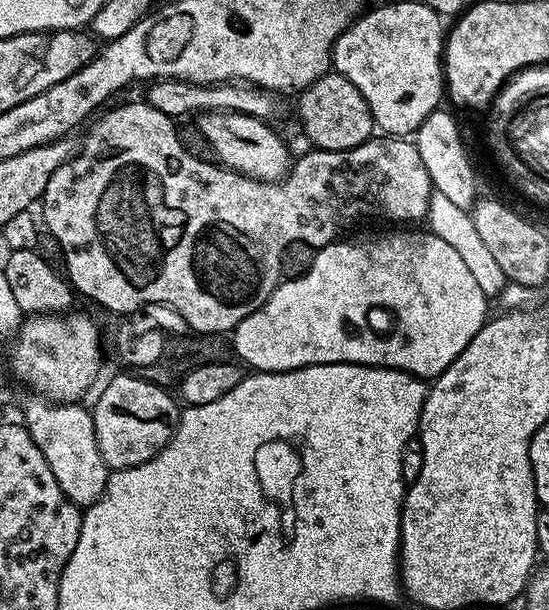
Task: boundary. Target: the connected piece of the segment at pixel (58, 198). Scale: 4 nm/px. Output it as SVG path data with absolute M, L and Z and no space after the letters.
M147 101L128 102L125 106L116 106L109 114L99 115L100 123L88 134L88 139L82 142L82 149L75 158L71 158L54 176L50 176L50 184L46 184L46 192L42 199L44 206L44 222L46 230L52 233L61 245L63 269L66 277L75 280L80 286L77 295L84 298L93 298L97 307L103 303L113 306L117 310L129 310L137 306L139 302L145 302L148 298L157 301L164 299L174 304L173 308L186 318L189 331L197 334L227 335L236 329L236 326L250 312L262 308L269 296L275 292L276 287L282 281L280 275L280 257L284 249L291 242L305 242L311 248L328 246L331 242L341 237L343 230L351 228L355 222L363 218L389 218L392 224L416 224L419 220L427 219L433 194L430 172L426 172L426 164L422 164L422 156L418 156L418 148L415 141L404 136L373 136L368 141L358 144L349 150L319 150L315 148L308 155L302 155L295 159L286 177L278 182L259 182L256 178L248 178L245 174L237 174L235 170L229 170L215 161L203 162L195 158L190 151L184 150L180 138L176 135L177 123L168 118L158 108L149 106Z

